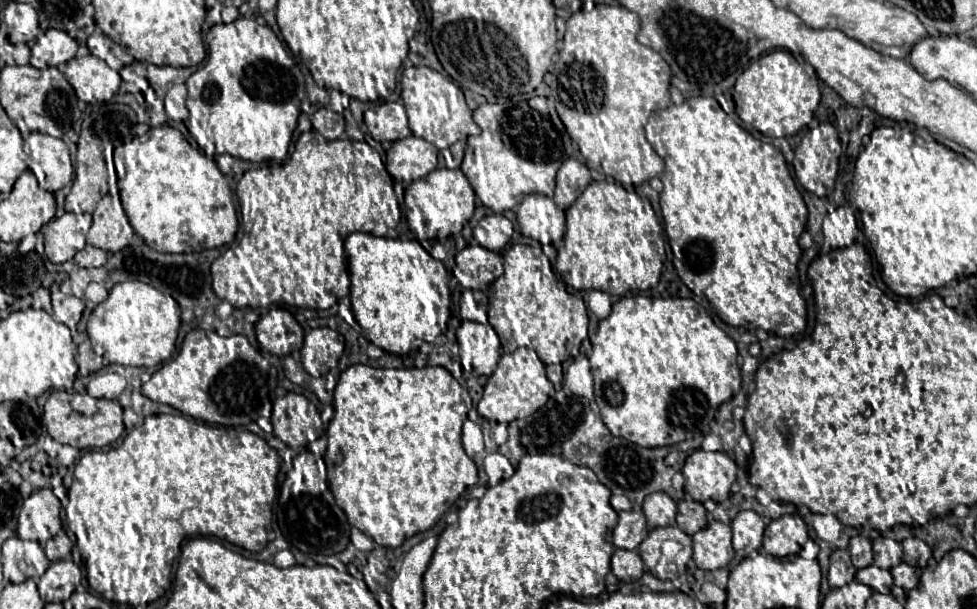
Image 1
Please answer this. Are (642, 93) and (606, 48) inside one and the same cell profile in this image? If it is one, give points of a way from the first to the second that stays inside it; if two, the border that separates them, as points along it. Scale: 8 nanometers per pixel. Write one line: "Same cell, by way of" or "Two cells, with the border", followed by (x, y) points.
Same cell, by way of (643, 91)

